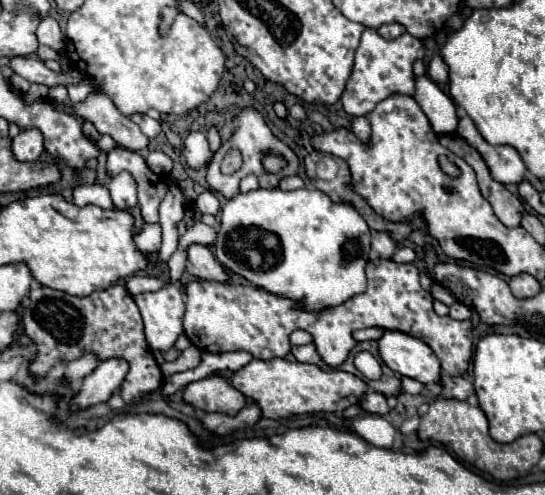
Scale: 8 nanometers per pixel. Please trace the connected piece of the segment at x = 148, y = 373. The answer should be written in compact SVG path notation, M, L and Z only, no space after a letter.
M112 284L110 288L92 292L84 298L44 286L36 288L24 302L22 326L24 334L36 344L36 356L30 362L30 376L34 378L46 378L60 360L70 362L84 354L94 354L98 360L124 358L130 364L120 386L122 398L128 406L140 404L162 384L162 372L146 344L138 306L124 284Z

